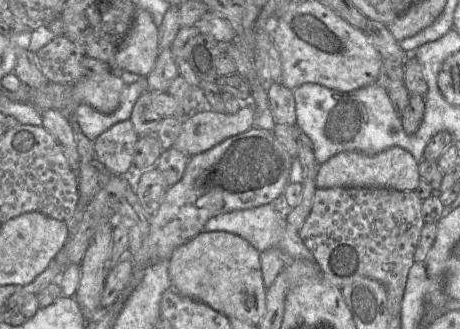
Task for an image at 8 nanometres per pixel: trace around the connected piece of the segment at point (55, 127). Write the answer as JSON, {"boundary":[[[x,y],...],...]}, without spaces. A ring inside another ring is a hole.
{"boundary":[[[46,109],[41,112],[41,117],[42,126],[61,145],[70,168],[78,177],[80,156],[73,128],[65,113],[57,109]]]}

